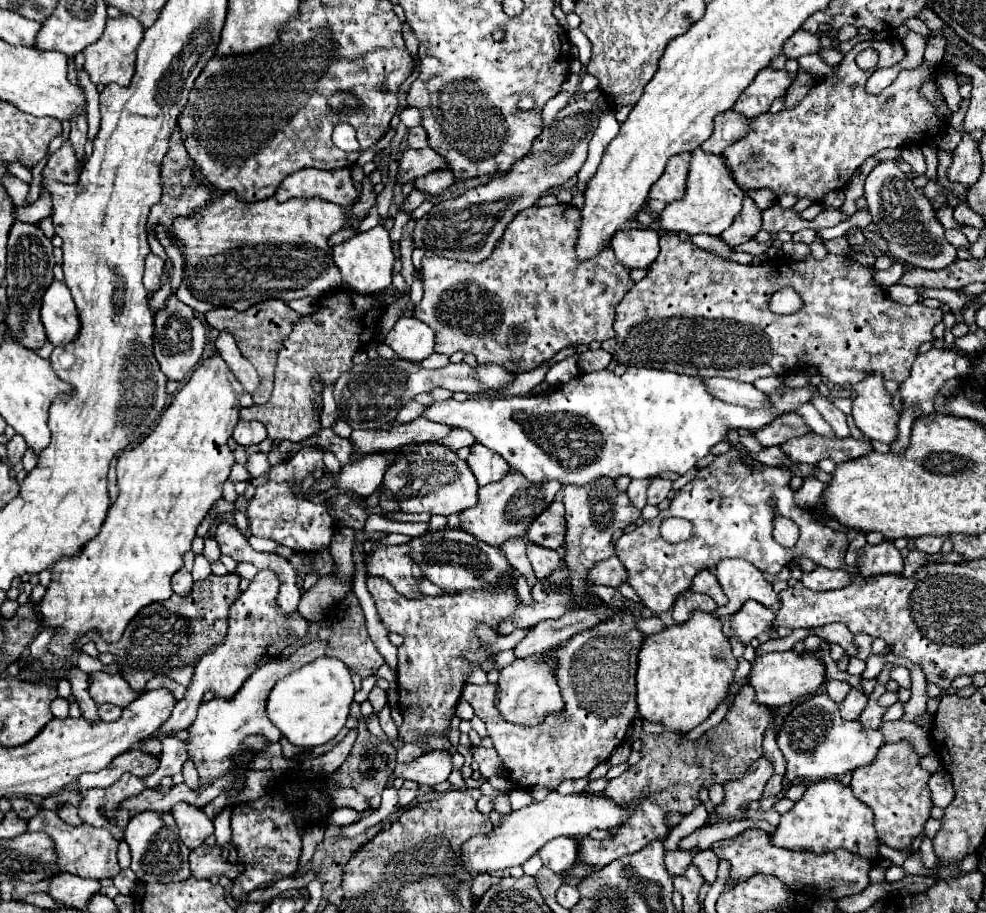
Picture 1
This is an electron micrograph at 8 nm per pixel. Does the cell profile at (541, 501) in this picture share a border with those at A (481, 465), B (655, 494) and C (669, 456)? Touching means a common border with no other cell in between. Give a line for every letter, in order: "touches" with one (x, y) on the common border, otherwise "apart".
A: touches (495, 481)
B: apart
C: touches (537, 480)

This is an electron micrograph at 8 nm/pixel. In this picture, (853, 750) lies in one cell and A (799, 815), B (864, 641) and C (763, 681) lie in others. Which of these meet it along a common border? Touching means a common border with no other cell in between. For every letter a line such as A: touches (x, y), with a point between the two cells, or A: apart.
A: touches (829, 778)
B: apart
C: touches (813, 694)

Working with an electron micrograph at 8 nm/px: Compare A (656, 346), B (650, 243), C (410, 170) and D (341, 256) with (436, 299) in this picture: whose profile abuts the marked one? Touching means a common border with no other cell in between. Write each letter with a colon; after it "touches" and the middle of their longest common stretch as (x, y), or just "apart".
A: touches (615, 308)
B: touches (617, 258)
C: apart
D: apart

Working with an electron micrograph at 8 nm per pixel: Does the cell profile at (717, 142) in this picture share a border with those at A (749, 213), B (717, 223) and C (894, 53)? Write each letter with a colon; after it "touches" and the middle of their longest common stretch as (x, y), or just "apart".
A: apart
B: touches (709, 152)
C: touches (738, 139)

